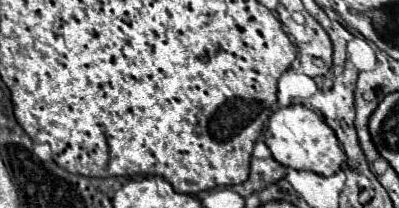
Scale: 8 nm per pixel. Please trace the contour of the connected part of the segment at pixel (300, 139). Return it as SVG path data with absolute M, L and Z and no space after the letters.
M303 104L277 108L271 114L267 130L265 130L265 144L269 146L273 158L279 164L287 168L295 168L295 170L309 170L323 176L335 174L341 168L341 164L347 160L335 132L325 124L325 120L315 110Z

